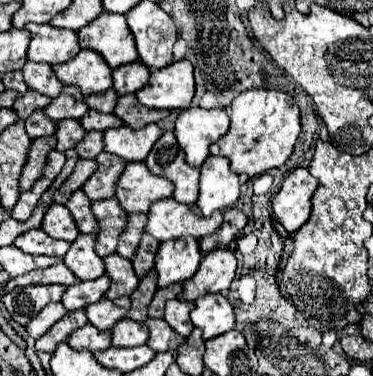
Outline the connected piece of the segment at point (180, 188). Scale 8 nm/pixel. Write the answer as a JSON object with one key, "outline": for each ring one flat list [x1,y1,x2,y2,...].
{"outline":[[172,132,162,134,162,138,154,144,144,162,152,174,164,176,170,182,174,182,174,198,178,202,194,204,198,200,200,170,188,166,188,162,184,160,184,150,180,148]]}

